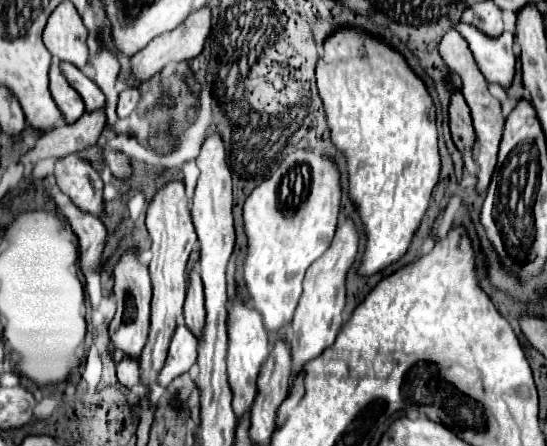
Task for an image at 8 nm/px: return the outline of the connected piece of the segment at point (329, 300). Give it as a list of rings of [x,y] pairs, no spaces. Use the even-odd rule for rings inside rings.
[[[345,218],[343,224],[335,232],[331,248],[327,248],[327,252],[325,252],[325,256],[321,256],[321,260],[315,260],[315,264],[309,266],[309,270],[305,274],[305,282],[303,282],[303,294],[301,294],[299,306],[295,310],[295,318],[291,322],[291,330],[293,330],[293,336],[289,340],[291,358],[293,358],[293,376],[291,378],[295,378],[295,374],[309,360],[321,356],[323,350],[333,346],[333,340],[343,324],[341,312],[345,308],[345,298],[347,298],[345,282],[347,282],[347,272],[355,262],[357,250],[359,250],[357,224],[351,218]]]

